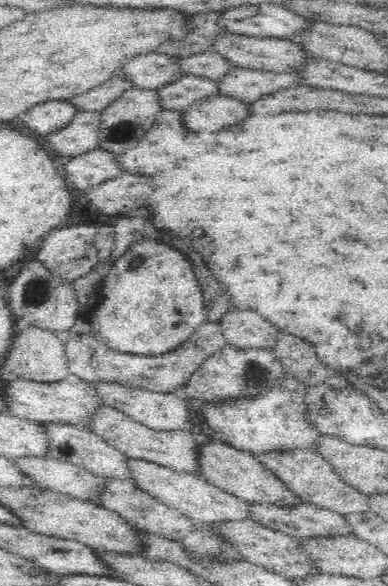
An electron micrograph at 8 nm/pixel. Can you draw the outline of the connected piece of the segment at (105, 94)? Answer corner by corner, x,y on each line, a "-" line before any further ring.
110,78
104,84
88,90
88,92
84,92
80,96
70,98
70,102
72,102
72,106
76,106
76,110
94,110
94,112
100,112
115,98
118,98
120,92
124,92
128,88
130,88
130,84
124,82
124,78

